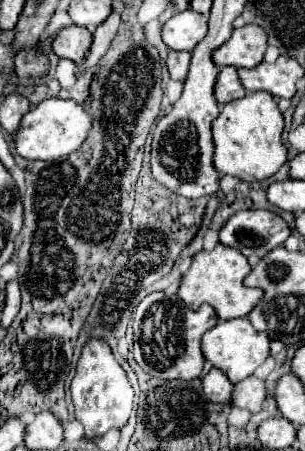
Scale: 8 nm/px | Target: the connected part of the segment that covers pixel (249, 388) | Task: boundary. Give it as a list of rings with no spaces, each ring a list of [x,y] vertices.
[[[248,377],[248,379],[234,385],[230,405],[240,407],[240,409],[248,409],[250,413],[258,413],[262,409],[264,399],[266,399],[264,381],[258,377]]]

